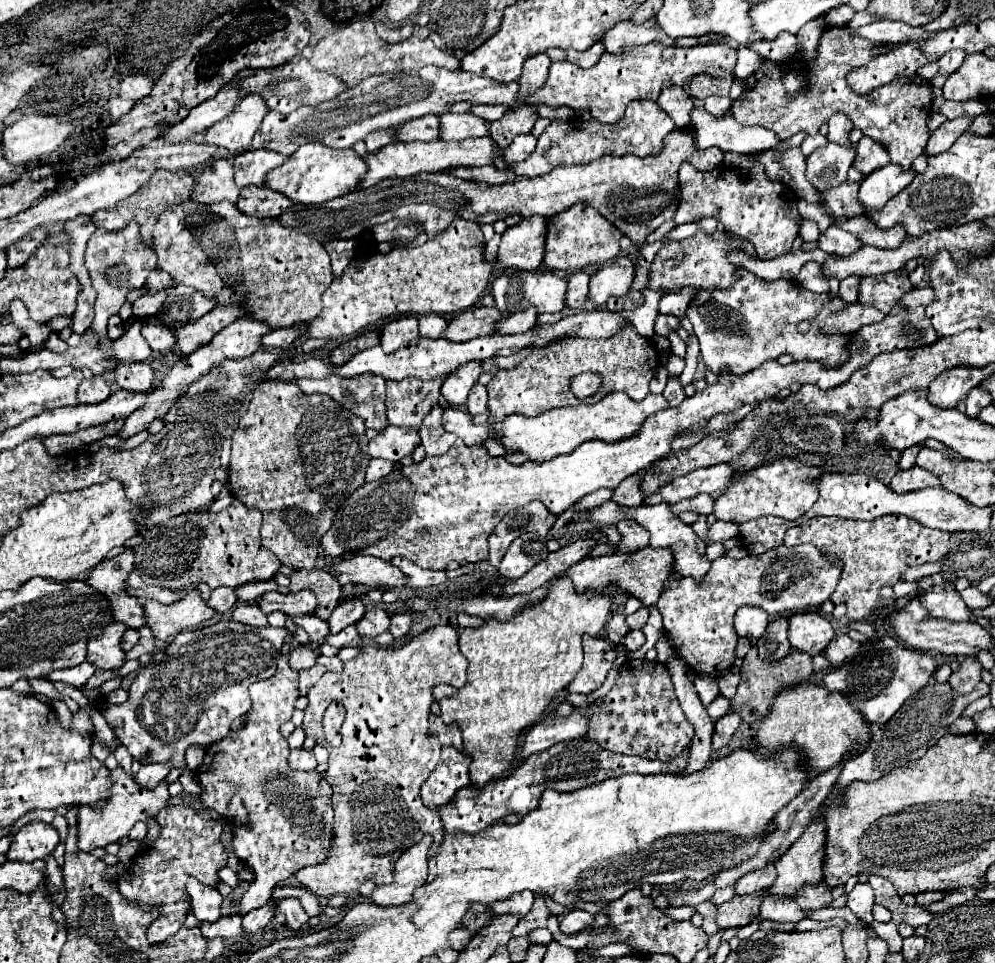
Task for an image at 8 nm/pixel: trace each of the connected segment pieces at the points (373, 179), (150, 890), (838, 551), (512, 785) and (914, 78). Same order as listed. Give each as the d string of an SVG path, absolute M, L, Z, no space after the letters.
M487 137L477 139L461 139L461 141L435 141L435 143L423 143L423 141L411 141L411 143L389 143L387 147L379 149L373 155L367 155L367 175L361 181L361 189L377 185L381 179L393 179L393 177L411 177L417 173L435 173L435 171L449 171L451 167L483 167L489 165L493 159L493 145L495 141Z
M165 807L157 813L157 823L161 825L161 837L153 847L141 851L131 863L127 875L119 881L119 891L129 901L139 901L147 905L161 905L159 917L149 925L147 937L151 943L161 943L185 923L189 911L189 895L185 891L187 877L197 877L201 883L215 887L219 881L217 871L225 865L227 853L219 843L223 819L207 819L191 807Z
M885 515L875 521L851 521L841 517L813 517L803 525L791 527L783 545L795 547L811 543L827 555L827 559L843 559L843 575L831 595L833 605L845 605L851 621L863 621L879 605L881 587L893 587L901 581L901 573L907 567L937 561L949 551L949 533L939 529L927 529L903 515Z
M575 739L569 743L563 741L563 743L555 743L555 747L549 747L547 751L529 755L513 771L513 775L509 775L505 779L491 781L481 793L475 791L473 787L459 789L457 795L451 799L451 803L437 807L437 811L443 821L445 831L451 831L451 833L465 831L469 835L475 835L475 833L495 825L497 821L501 821L509 813L527 815L529 811L533 811L539 803L539 795L543 793L543 789L571 793L575 789L583 789L583 787L601 783L609 777L617 777L617 775L625 775L625 773L639 773L639 775L677 773L677 775L681 775L681 773L685 773L685 767L689 761L689 751L691 751L691 747L685 747L685 751L679 757L663 763L657 759L643 759L643 757L633 757L633 755L611 753L611 751L599 747L597 743L591 743L587 739Z
M827 27L823 37L819 39L819 49L817 49L819 55L811 65L817 71L815 77L817 85L813 89L805 89L797 95L797 99L787 101L785 89L781 85L783 71L777 69L777 63L773 63L771 67L763 65L761 71L747 77L743 97L733 101L731 107L733 117L743 125L767 127L775 131L779 139L789 139L797 131L815 135L817 129L820 129L823 123L827 123L827 119L833 113L839 111L845 113L853 121L853 125L863 131L863 135L881 143L887 149L891 163L909 169L911 159L923 153L923 147L929 139L927 117L931 115L931 83L921 79L919 75L911 75L911 77L899 77L893 83L879 87L865 97L853 93L845 83L845 75L855 65L867 63L873 57L871 53L873 47L875 47L873 41L851 37L839 27Z

